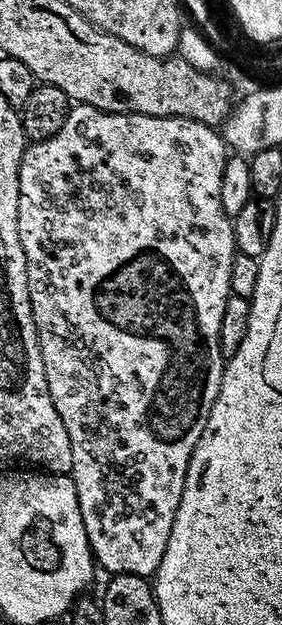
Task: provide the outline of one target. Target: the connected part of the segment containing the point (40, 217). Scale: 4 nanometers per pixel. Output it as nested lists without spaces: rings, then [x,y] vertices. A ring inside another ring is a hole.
[[[77,104],[72,107],[59,132],[45,142],[34,142],[26,145],[25,155],[19,164],[19,244],[23,244],[23,256],[27,260],[27,292],[31,300],[31,312],[37,329],[37,343],[43,356],[43,372],[47,372],[47,388],[51,392],[51,400],[55,400],[55,412],[63,420],[63,428],[67,428],[67,436],[71,436],[71,475],[75,484],[75,492],[79,500],[79,512],[83,516],[83,528],[87,532],[89,546],[93,549],[93,561],[98,567],[106,570],[106,575],[130,574],[152,579],[156,575],[159,564],[163,560],[163,552],[167,552],[167,540],[171,540],[171,524],[175,524],[175,512],[179,508],[179,500],[183,496],[183,484],[187,480],[187,468],[193,455],[199,436],[203,436],[203,428],[207,424],[207,416],[211,412],[211,404],[219,396],[219,384],[223,369],[223,357],[220,350],[220,324],[223,322],[224,309],[230,297],[231,264],[233,255],[237,253],[237,245],[233,239],[233,224],[223,212],[223,204],[219,204],[219,184],[223,180],[223,168],[227,157],[225,139],[212,126],[204,126],[201,122],[186,118],[160,118],[159,116],[143,116],[142,114],[106,114],[104,110],[96,110],[94,106]]]

